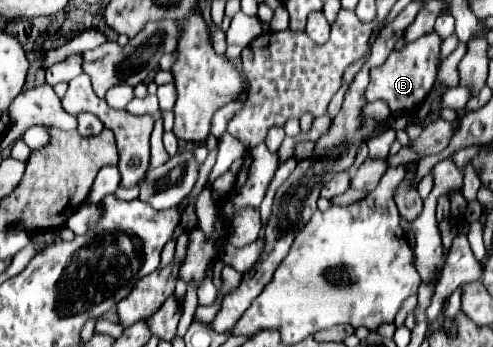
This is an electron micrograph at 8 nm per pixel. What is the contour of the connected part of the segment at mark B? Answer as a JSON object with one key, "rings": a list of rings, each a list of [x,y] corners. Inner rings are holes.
{"rings":[[[428,34],[412,44],[406,44],[402,50],[392,50],[392,54],[382,66],[370,70],[370,84],[364,90],[366,102],[384,100],[390,108],[390,114],[416,110],[426,100],[426,94],[432,90],[432,84],[436,80],[436,60],[440,52],[440,42],[442,40],[436,34]]]}

